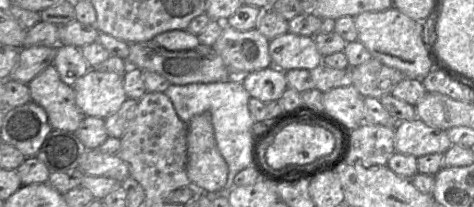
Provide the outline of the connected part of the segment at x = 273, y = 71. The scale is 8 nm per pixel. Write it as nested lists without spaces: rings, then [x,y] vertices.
[[[272,65],[265,69],[252,71],[239,78],[250,96],[265,104],[278,101],[288,88],[285,72]]]

